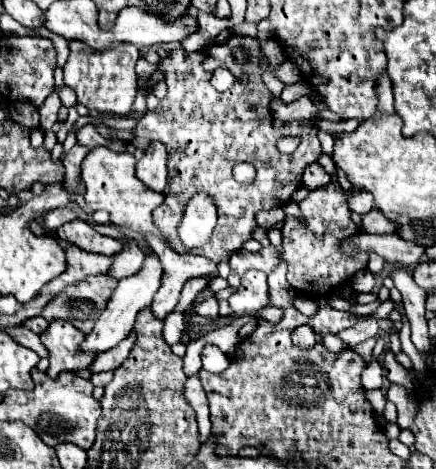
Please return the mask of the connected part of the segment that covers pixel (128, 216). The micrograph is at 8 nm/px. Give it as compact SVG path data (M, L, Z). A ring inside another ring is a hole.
M93 147L81 163L81 179L85 185L85 203L91 209L105 209L111 215L111 223L119 227L127 227L141 235L155 233L161 237L157 227L151 221L151 213L155 207L163 203L163 195L145 187L143 181L135 175L135 157L129 153L115 153L109 147Z

